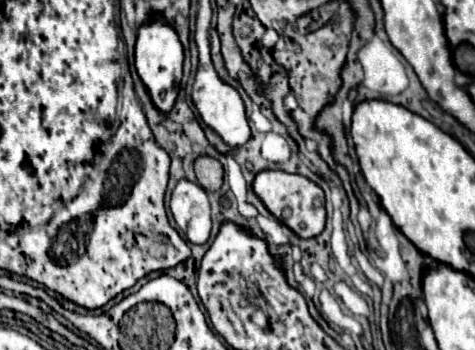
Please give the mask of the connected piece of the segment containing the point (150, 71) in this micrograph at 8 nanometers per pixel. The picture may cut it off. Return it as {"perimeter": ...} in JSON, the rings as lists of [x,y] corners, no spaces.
{"perimeter":[[[154,18],[150,24],[144,24],[138,28],[138,40],[136,40],[136,72],[146,86],[152,104],[162,114],[168,114],[176,102],[178,86],[182,78],[182,60],[184,50],[178,40],[178,34],[162,20]]]}

